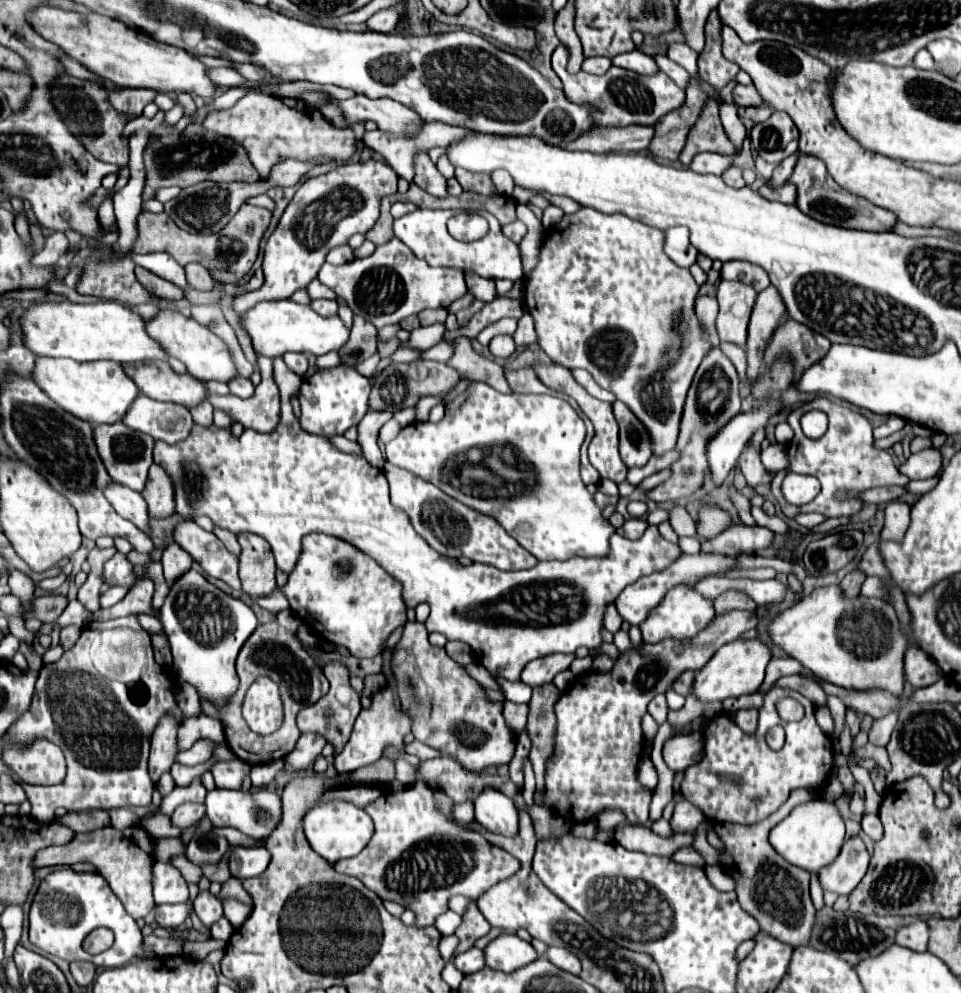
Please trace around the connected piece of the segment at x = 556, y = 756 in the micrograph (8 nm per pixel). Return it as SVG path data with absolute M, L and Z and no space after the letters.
M730 611L730 615L716 615L714 617L714 623L712 627L706 627L706 631L702 631L694 641L692 639L686 639L686 643L674 643L674 639L666 639L666 643L656 643L656 645L640 645L638 649L632 649L628 653L622 653L620 655L620 661L608 671L608 673L586 673L586 675L580 675L580 679L574 679L570 689L564 691L560 695L560 699L556 701L554 705L554 711L556 711L556 735L554 735L554 753L552 757L548 759L546 763L546 775L544 775L544 803L542 807L546 807L548 811L554 811L558 813L560 817L568 819L568 821L592 821L600 811L606 811L606 809L614 809L614 811L622 811L626 821L630 825L644 825L648 823L648 807L650 807L650 801L652 801L652 795L654 795L654 789L648 789L644 787L640 781L638 781L638 775L636 775L636 769L638 769L638 761L640 761L640 753L642 753L642 743L644 743L644 733L642 733L642 727L640 727L640 719L642 715L646 713L646 705L652 701L654 695L658 693L666 693L666 689L670 687L670 683L686 669L692 669L692 671L698 671L698 667L704 667L708 661L710 661L710 655L714 655L722 645L734 641L740 633L748 631L748 629L754 629L758 625L758 615L750 615L750 611Z

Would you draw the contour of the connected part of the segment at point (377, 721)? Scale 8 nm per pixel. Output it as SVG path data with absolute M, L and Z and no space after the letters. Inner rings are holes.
M390 687L380 689L372 697L372 705L368 709L360 711L360 715L354 723L354 731L352 731L350 741L346 743L342 755L338 755L338 759L334 759L336 771L338 773L350 773L350 771L356 771L360 767L372 765L384 755L386 747L394 747L398 753L404 753L404 737L410 731L412 731L412 717L408 715L408 711L402 709L402 705L398 705L394 701Z

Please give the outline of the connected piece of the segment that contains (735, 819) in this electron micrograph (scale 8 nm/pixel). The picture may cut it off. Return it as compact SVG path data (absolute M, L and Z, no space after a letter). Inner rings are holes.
M772 687L764 693L764 703L760 707L758 731L756 735L746 735L732 717L716 715L704 725L704 757L698 765L684 771L682 795L704 811L706 819L714 823L740 823L754 825L766 819L770 813L780 809L788 799L790 791L796 787L822 789L826 777L832 771L834 751L832 739L818 727L814 719L814 703L794 689ZM780 697L794 697L804 705L804 719L798 723L784 723L774 705ZM782 725L786 731L786 743L780 751L772 751L766 743L768 729Z

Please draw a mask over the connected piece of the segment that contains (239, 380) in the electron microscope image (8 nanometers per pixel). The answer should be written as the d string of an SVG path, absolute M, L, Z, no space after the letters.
M236 377L236 379L232 379L228 383L228 387L230 387L232 395L242 397L242 399L248 399L248 397L254 395L254 385L252 385L252 381L248 377Z

